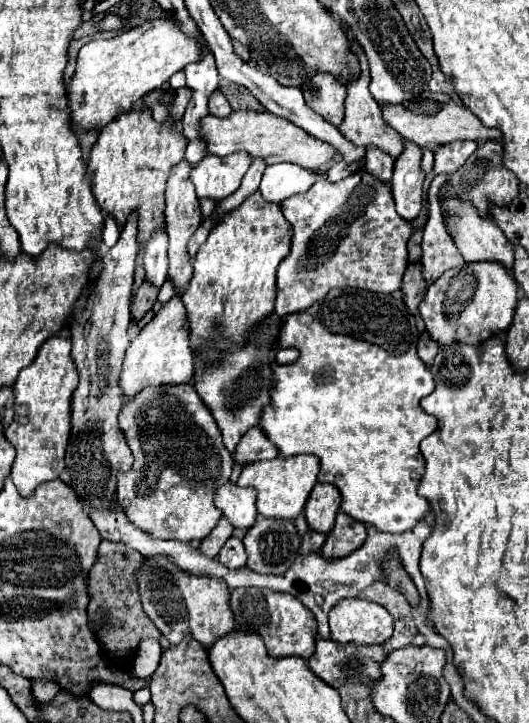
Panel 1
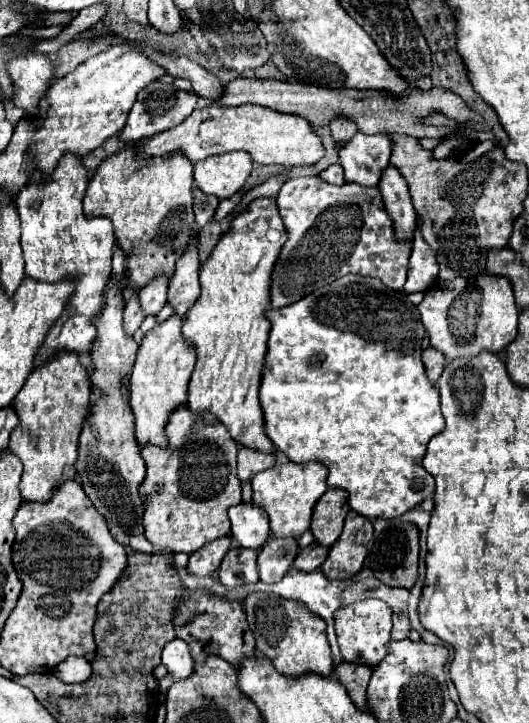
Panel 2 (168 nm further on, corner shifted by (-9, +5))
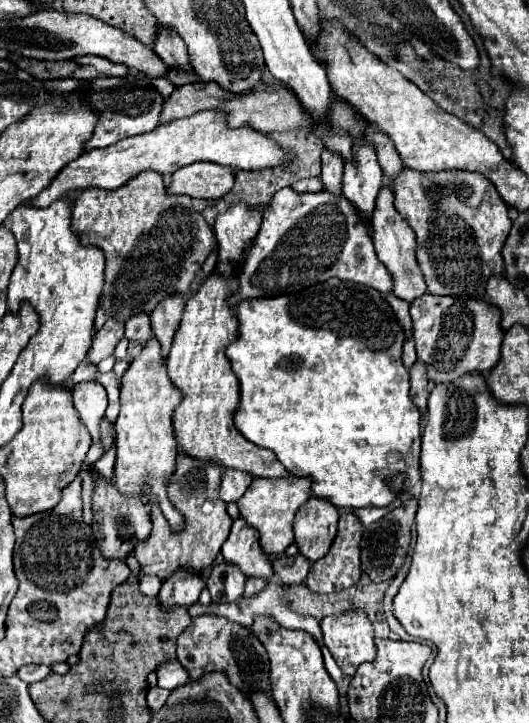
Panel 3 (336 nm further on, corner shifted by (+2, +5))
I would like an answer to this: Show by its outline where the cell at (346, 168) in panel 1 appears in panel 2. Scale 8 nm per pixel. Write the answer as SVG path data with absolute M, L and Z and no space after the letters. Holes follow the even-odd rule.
M333 164L333 166L329 166L327 170L323 170L323 172L319 174L319 178L321 178L321 180L325 180L325 182L329 182L329 184L337 184L337 186L345 184L343 168L341 168L339 164Z

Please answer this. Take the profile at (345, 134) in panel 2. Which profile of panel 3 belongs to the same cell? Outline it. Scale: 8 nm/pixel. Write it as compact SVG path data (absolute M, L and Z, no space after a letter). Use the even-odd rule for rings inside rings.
M332 150L322 152L322 182L328 192L340 194L340 180L342 180L344 162L340 162L340 154L332 154Z

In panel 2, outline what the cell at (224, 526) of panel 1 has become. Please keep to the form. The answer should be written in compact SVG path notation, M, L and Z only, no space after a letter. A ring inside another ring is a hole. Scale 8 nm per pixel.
M219 538L215 542L209 542L201 550L197 550L195 554L191 554L189 564L187 564L189 574L193 574L193 576L211 576L211 574L215 574L223 556L229 550L229 542L231 542L231 538Z

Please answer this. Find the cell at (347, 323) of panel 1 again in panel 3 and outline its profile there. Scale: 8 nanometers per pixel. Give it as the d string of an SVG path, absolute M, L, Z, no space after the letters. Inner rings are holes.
M330 278L322 284L310 286L296 294L242 300L236 308L236 316L240 322L240 336L234 344L228 346L228 360L232 362L232 370L240 380L240 408L234 414L234 422L236 428L244 434L244 438L260 448L272 450L290 474L294 476L308 474L312 478L312 492L320 498L328 498L338 508L368 508L368 506L384 508L398 498L410 496L410 492L420 480L418 456L420 456L422 414L410 398L408 370L402 362L402 346L406 342L406 334L404 330L400 330L400 322L396 322L396 314L392 306L388 306L388 300L378 290L372 290L368 286Z

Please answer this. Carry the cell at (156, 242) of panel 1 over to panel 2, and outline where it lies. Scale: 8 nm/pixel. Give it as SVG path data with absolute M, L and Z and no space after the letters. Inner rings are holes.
M155 278L149 286L145 286L139 292L139 304L145 316L155 316L159 314L159 310L165 306L167 302L167 284L169 280L163 278Z

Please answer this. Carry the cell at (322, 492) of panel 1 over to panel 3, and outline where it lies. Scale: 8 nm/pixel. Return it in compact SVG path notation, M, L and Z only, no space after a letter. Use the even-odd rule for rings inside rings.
M312 496L300 506L294 518L294 536L302 556L316 562L328 552L336 536L338 516L338 508L328 498Z

